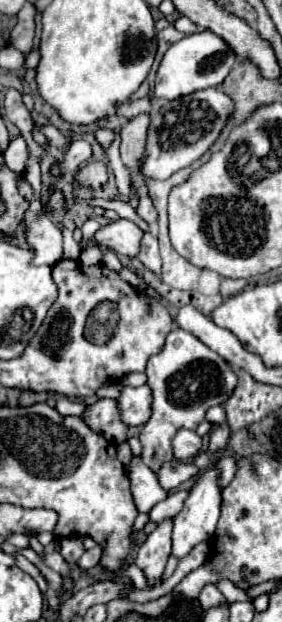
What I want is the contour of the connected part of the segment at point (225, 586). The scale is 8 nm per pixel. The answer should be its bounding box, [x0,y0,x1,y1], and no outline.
[217,581,253,603]

